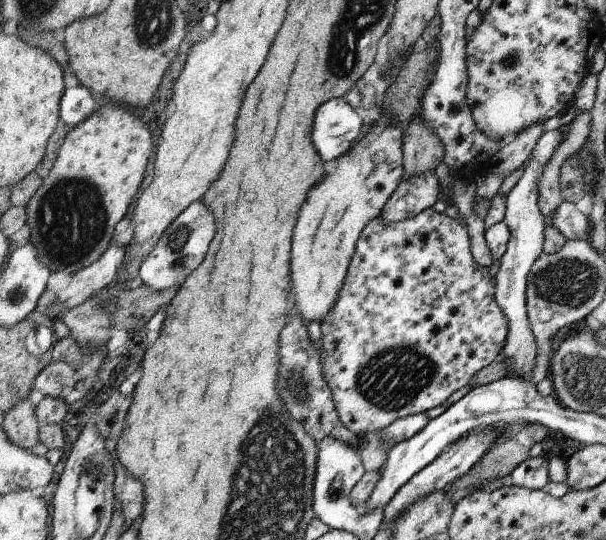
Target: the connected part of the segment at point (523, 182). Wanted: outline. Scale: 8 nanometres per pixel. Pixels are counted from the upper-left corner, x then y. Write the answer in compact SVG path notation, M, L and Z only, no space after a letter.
M554 129L541 135L531 155L531 161L522 178L506 196L506 211L503 222L511 233L505 254L496 275L496 302L503 310L508 320L507 344L504 346L502 362L511 377L525 377L532 373L537 364L538 346L536 334L533 334L532 322L528 320L527 311L527 280L532 266L544 252L544 230L547 228L545 216L541 214L538 205L538 180L542 175L546 162L549 162L552 152L563 142L560 130Z

